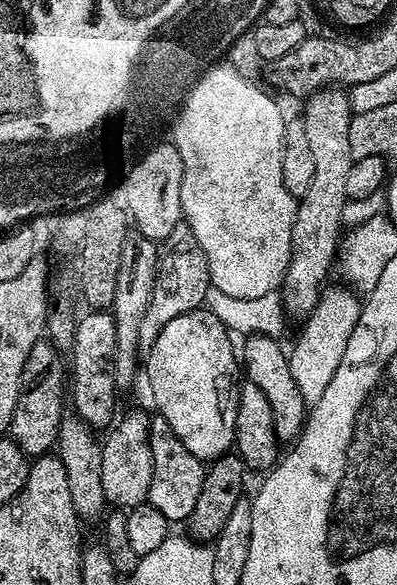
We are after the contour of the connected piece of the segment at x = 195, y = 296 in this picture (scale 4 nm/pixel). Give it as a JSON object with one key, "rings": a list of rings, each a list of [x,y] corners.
{"rings":[[[183,220],[176,224],[176,228],[172,228],[172,232],[168,232],[168,236],[158,246],[158,267],[154,272],[152,300],[148,300],[148,312],[144,312],[144,320],[140,324],[139,351],[150,351],[164,324],[176,320],[176,316],[184,316],[199,309],[206,301],[207,289],[204,248],[200,248],[200,240],[192,236],[192,228]]]}

